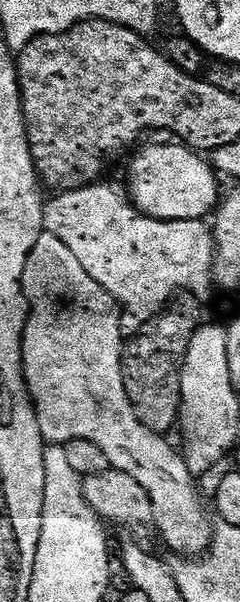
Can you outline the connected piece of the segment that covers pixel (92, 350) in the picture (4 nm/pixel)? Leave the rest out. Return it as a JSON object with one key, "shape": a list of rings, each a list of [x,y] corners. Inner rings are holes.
{"shape":[[[47,231],[40,234],[34,251],[28,256],[28,268],[48,269],[44,285],[48,289],[72,289],[72,302],[69,305],[55,305],[44,301],[41,305],[31,306],[28,319],[24,323],[24,382],[28,384],[28,393],[32,396],[32,406],[38,415],[38,427],[48,445],[63,447],[67,441],[90,439],[98,443],[106,454],[109,466],[118,471],[126,471],[133,479],[138,479],[150,495],[154,507],[156,532],[159,540],[164,540],[170,548],[184,559],[195,559],[208,552],[214,532],[213,522],[208,522],[204,514],[204,505],[196,494],[197,482],[186,467],[183,456],[168,442],[167,436],[142,427],[134,407],[126,395],[126,383],[122,375],[124,362],[125,334],[120,332],[120,318],[117,306],[97,281],[90,279],[86,267],[78,263],[74,251],[58,239],[58,235]]]}

